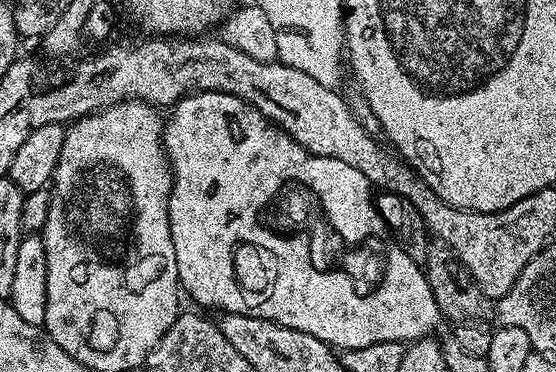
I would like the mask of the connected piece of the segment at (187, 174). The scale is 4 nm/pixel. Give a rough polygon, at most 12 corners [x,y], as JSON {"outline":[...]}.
{"outline":[[234,94],[164,125],[178,278],[201,309],[336,350],[431,337],[400,248],[381,221],[362,170]]}

